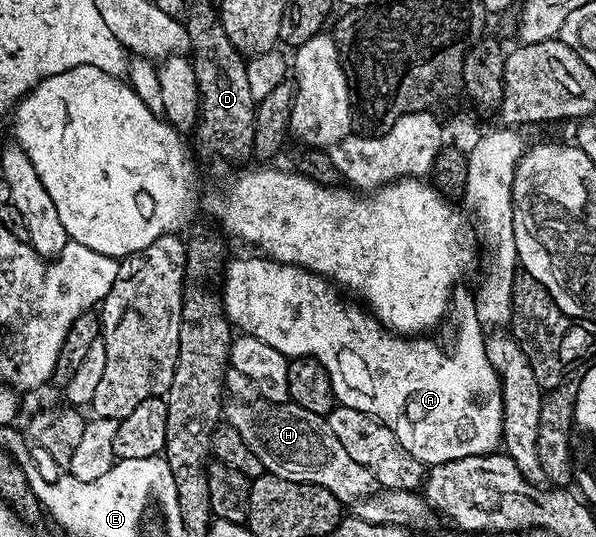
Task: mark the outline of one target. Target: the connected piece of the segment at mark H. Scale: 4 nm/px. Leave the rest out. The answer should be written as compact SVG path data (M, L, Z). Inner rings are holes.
M232 400L229 403L229 406L228 403L226 406L227 425L232 426L238 432L238 436L242 436L242 440L254 452L254 456L258 456L262 460L267 473L282 476L282 480L318 484L322 488L334 492L334 496L341 504L348 504L348 502L352 504L357 500L373 497L377 485L370 468L362 468L362 464L358 464L358 460L352 459L350 452L346 452L346 448L342 448L338 436L334 436L334 432L330 432L325 415L306 412L306 408L296 405L291 400L287 402L265 402L263 400L237 402Z

